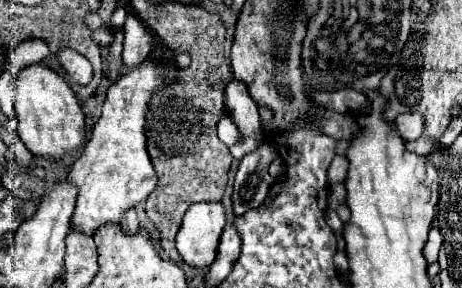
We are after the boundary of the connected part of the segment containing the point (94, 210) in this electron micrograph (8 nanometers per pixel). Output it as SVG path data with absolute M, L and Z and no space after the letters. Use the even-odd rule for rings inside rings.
M146 57L140 65L122 75L114 87L110 85L102 107L102 117L94 125L84 153L68 169L68 181L78 191L70 231L80 231L94 237L102 225L120 225L122 217L132 207L146 201L154 191L158 177L152 167L152 159L148 157L144 127L148 125L148 99L156 87L162 87L162 73L164 65L154 57Z

